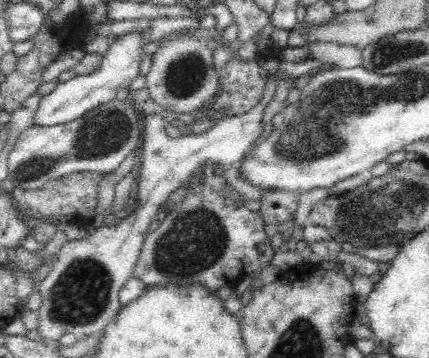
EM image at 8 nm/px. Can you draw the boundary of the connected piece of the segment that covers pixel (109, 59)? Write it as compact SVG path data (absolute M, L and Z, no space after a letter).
M131 31L117 36L115 42L107 48L95 72L81 76L75 75L71 80L60 82L49 94L42 96L34 116L35 125L52 126L71 122L92 108L97 108L103 102L116 98L117 91L121 88L129 88L133 79L139 76L141 61L145 57L142 56L142 50L144 44L148 43L144 38L146 31Z

